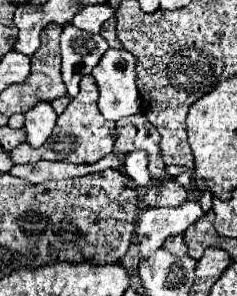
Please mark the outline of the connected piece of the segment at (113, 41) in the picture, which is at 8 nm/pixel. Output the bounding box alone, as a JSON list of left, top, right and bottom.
[101,17,121,49]

